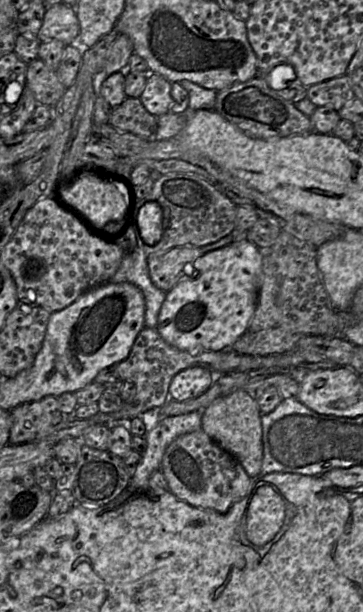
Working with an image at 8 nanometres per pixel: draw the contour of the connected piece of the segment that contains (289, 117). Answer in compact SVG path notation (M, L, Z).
M264 75L255 76L246 82L218 91L215 111L252 138L289 137L313 131L310 118L272 89Z

